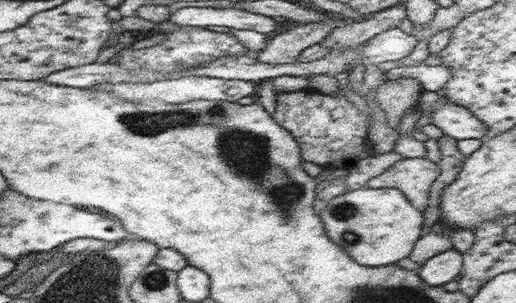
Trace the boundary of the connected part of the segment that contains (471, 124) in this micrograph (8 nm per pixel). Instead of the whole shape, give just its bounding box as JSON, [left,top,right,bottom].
[430,102,486,140]

